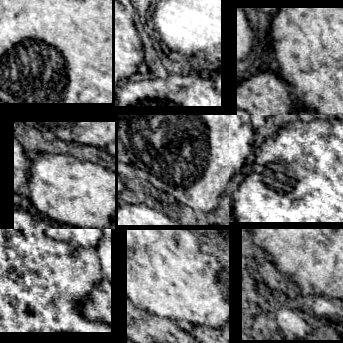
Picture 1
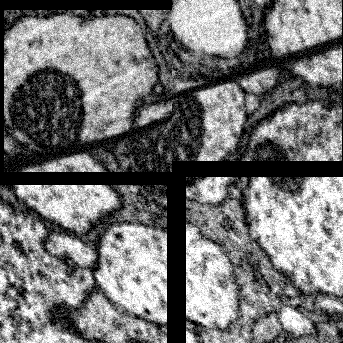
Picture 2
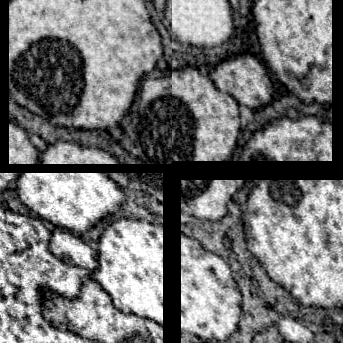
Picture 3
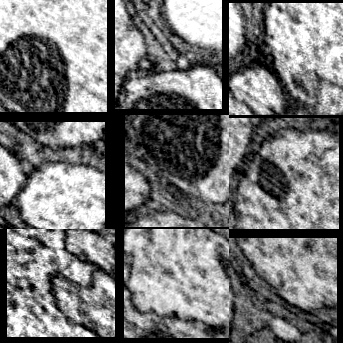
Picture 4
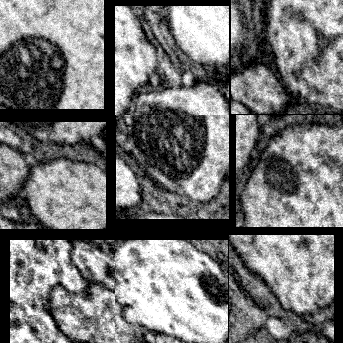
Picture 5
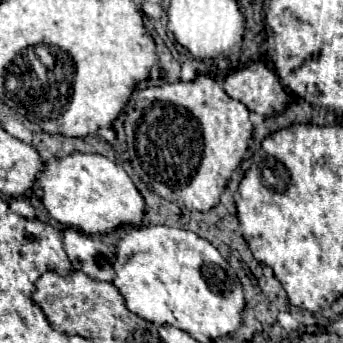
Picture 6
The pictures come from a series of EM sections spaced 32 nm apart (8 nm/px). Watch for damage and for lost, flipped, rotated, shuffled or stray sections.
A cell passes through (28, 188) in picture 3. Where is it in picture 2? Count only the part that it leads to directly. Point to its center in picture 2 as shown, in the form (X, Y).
(69, 191)

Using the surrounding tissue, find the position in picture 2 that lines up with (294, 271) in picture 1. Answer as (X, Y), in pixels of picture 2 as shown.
(291, 269)

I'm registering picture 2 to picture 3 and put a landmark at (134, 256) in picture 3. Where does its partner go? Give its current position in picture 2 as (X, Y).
(136, 259)

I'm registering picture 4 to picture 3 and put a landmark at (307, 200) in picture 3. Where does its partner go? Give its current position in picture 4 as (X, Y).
(294, 195)

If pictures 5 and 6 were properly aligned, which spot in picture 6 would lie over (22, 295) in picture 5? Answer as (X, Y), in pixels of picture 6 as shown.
(12, 284)

